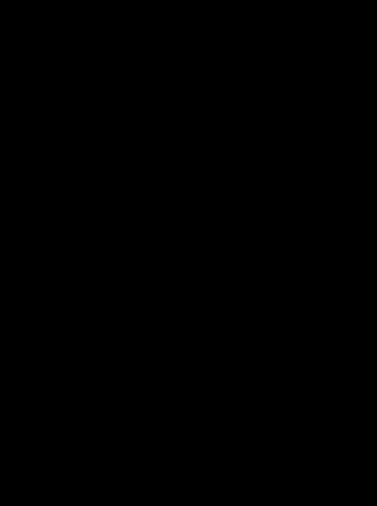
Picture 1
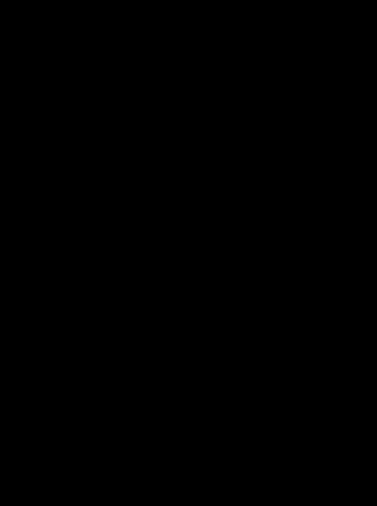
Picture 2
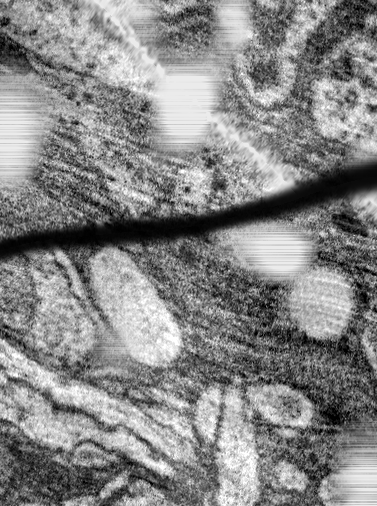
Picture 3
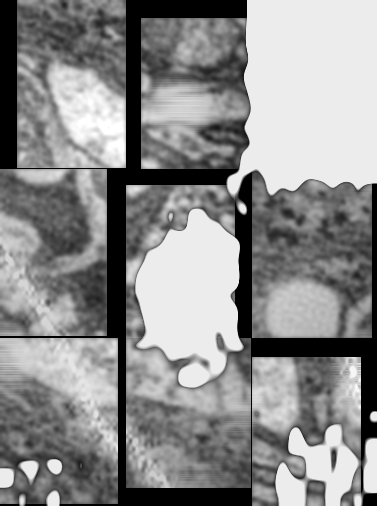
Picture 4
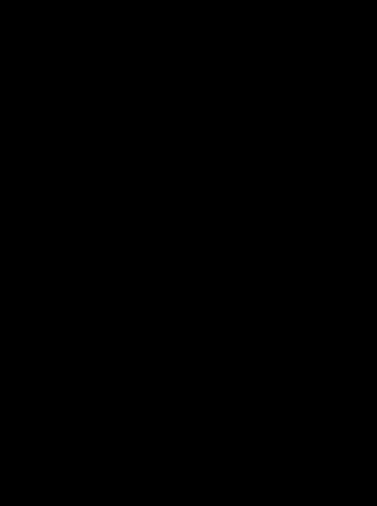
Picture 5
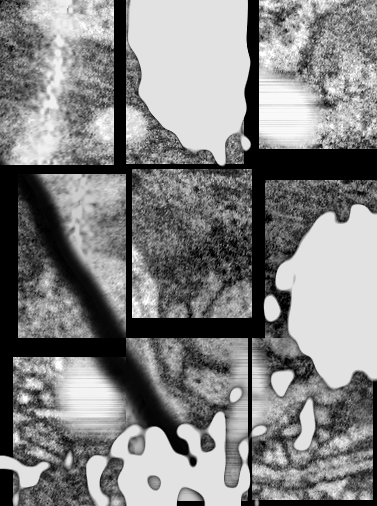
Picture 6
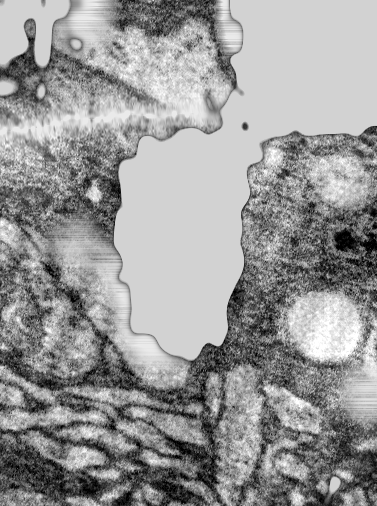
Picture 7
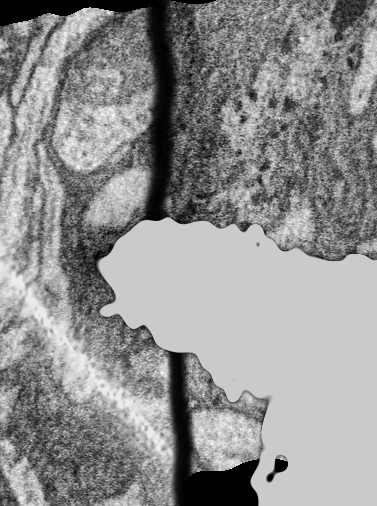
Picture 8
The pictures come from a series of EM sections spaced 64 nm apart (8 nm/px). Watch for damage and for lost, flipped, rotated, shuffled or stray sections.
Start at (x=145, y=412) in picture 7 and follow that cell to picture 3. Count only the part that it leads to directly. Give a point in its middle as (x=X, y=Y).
(x=181, y=424)

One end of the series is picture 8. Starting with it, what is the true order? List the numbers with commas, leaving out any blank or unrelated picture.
8, 3, 7, 4, 6

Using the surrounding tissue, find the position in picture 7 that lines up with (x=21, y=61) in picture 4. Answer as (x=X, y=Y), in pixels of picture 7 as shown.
(x=7, y=219)

